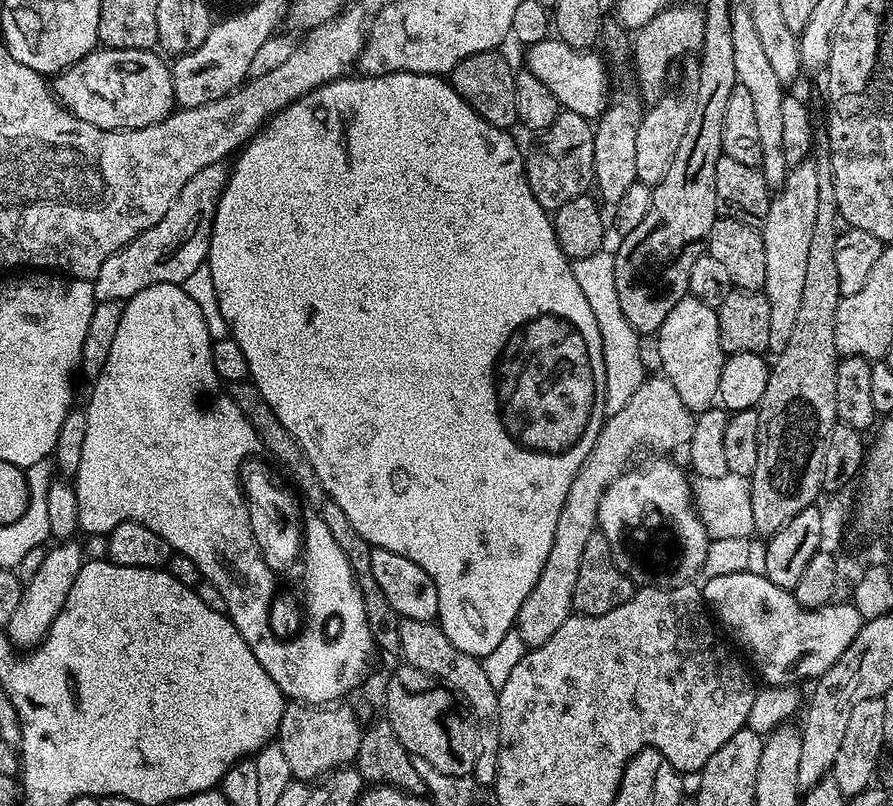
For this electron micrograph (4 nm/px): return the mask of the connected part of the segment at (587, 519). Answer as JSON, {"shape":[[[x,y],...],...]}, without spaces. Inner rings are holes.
{"shape":[[[663,374],[649,375],[644,384],[634,390],[634,398],[630,398],[630,402],[622,406],[622,410],[611,413],[605,419],[600,428],[598,442],[578,470],[570,486],[570,494],[566,494],[562,514],[558,514],[550,557],[546,558],[534,590],[527,595],[526,602],[516,615],[514,626],[525,647],[537,648],[544,645],[572,615],[574,585],[578,580],[582,553],[586,542],[597,531],[597,512],[600,499],[604,497],[604,489],[613,480],[623,476],[629,465],[635,461],[632,459],[636,456],[636,448],[645,445],[652,454],[668,454],[671,448],[676,448],[679,444],[680,447],[687,445],[694,434],[695,426],[696,416],[686,406],[686,402],[682,402],[678,390]]]}

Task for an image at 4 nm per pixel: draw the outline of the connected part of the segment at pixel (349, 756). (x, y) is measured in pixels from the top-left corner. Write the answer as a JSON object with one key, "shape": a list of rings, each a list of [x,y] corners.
{"shape":[[[292,702],[285,707],[278,733],[278,743],[282,751],[286,754],[286,759],[290,762],[290,770],[293,777],[300,782],[316,782],[328,775],[329,772],[336,771],[351,765],[358,754],[358,746],[364,737],[362,724],[357,719],[355,711],[349,708],[336,708],[340,706],[313,706],[311,704],[301,704]]]}

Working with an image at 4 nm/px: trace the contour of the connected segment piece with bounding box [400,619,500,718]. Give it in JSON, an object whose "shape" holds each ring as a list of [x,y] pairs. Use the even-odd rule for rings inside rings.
{"shape":[[[401,619],[400,629],[402,630],[400,656],[403,663],[436,677],[441,684],[447,684],[453,692],[463,697],[473,717],[499,717],[498,698],[500,693],[497,688],[490,686],[490,678],[486,678],[483,663],[477,657],[458,650],[458,646],[454,646],[454,642],[450,642],[450,638],[446,638],[439,623],[431,620],[418,622],[417,620]]]}

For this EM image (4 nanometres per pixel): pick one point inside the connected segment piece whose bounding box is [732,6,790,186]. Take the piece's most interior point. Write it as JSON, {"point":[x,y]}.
{"point":[753,70]}

